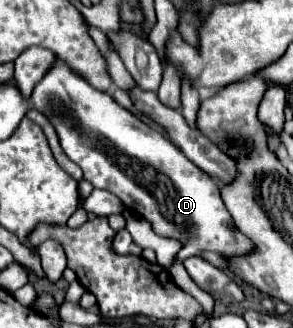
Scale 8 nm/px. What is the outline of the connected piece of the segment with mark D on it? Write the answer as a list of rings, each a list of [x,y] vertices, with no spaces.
[[[59,60],[45,74],[45,78],[35,86],[31,100],[33,100],[33,106],[51,120],[51,124],[55,126],[59,134],[65,154],[83,170],[85,180],[89,180],[95,188],[113,192],[129,212],[141,214],[145,220],[149,220],[153,232],[159,232],[161,236],[175,238],[181,242],[181,250],[174,262],[181,262],[179,256],[183,256],[185,260],[189,256],[195,256],[207,250],[227,258],[247,256],[255,250],[255,244],[251,244],[251,240],[245,238],[235,228],[231,214],[227,212],[221,200],[219,184],[211,180],[211,176],[195,168],[195,164],[191,164],[191,160],[187,160],[187,156],[183,156],[183,152],[179,152],[175,144],[163,138],[155,128],[149,128],[129,110],[121,108],[109,94],[95,90],[81,76],[75,76],[71,68],[63,64],[63,60]]]

